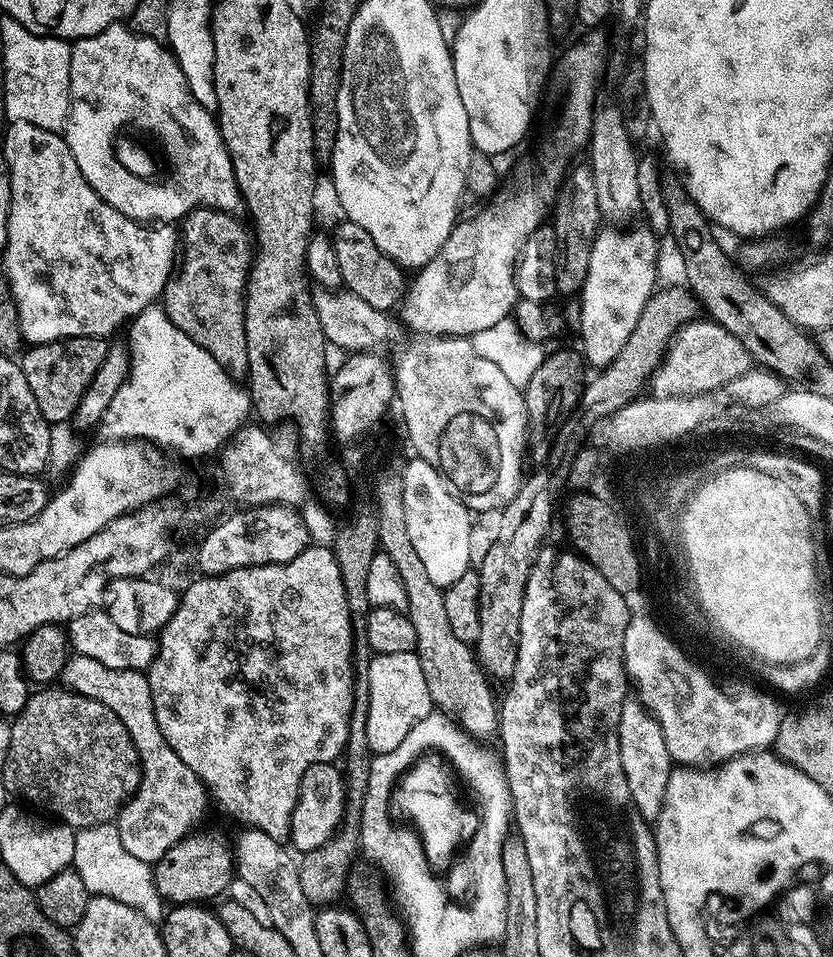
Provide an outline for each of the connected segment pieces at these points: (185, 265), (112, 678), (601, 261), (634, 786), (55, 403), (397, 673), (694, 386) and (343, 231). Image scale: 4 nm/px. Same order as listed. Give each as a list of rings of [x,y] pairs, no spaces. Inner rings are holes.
[[[196,208],[183,218],[184,256],[182,252],[173,277],[164,288],[162,306],[170,322],[174,322],[174,326],[178,326],[182,334],[198,342],[198,346],[209,352],[214,362],[223,366],[231,376],[244,378],[248,374],[244,289],[248,287],[248,269],[251,268],[254,259],[254,244],[250,239],[249,229],[244,229],[236,218],[233,213],[217,208]]]
[[[73,655],[64,667],[63,683],[73,692],[110,706],[114,714],[126,726],[130,738],[140,755],[140,785],[132,799],[120,809],[114,823],[121,835],[122,845],[142,862],[155,865],[178,841],[197,827],[196,823],[208,812],[208,789],[178,758],[176,751],[166,742],[154,714],[154,702],[150,694],[150,682],[144,672],[134,670],[110,670],[94,658]]]
[[[604,226],[592,239],[592,249],[588,269],[578,293],[580,299],[580,348],[582,360],[592,370],[609,368],[622,354],[622,346],[630,342],[630,334],[634,326],[638,326],[638,318],[642,318],[642,310],[646,302],[657,291],[656,284],[656,236],[657,233],[647,226],[628,228],[632,226]]]
[[[625,699],[618,722],[618,746],[622,758],[622,774],[626,774],[626,787],[630,790],[636,813],[646,821],[654,822],[662,810],[662,798],[666,798],[666,782],[674,764],[666,750],[660,723],[639,699]]]
[[[67,336],[64,340],[55,340],[49,344],[38,344],[27,349],[24,360],[19,361],[20,369],[34,390],[38,410],[47,418],[49,425],[71,421],[76,415],[76,407],[102,358],[106,358],[109,341],[99,336]]]
[[[415,652],[376,654],[368,661],[368,717],[366,738],[374,754],[395,750],[402,738],[414,729],[416,723],[434,711],[426,674]]]
[[[697,318],[684,325],[672,337],[668,351],[656,365],[650,379],[650,392],[653,396],[690,396],[715,393],[723,389],[734,378],[753,367],[754,361],[721,324],[711,318]],[[704,319],[704,320],[703,320]]]
[[[346,218],[341,219],[341,224],[337,226],[336,233],[331,233],[332,252],[337,255],[338,270],[341,272],[343,287],[362,298],[364,302],[385,310],[392,310],[401,303],[402,297],[406,291],[405,269],[399,264],[395,264],[354,222]]]

